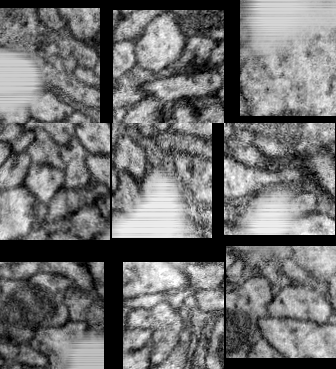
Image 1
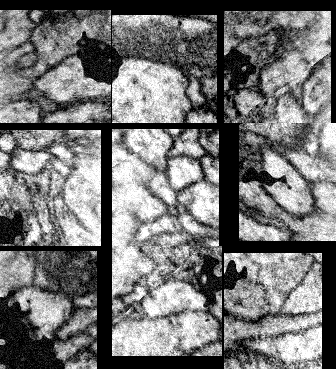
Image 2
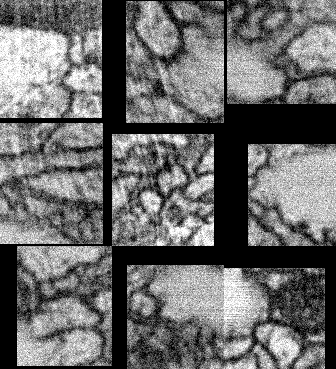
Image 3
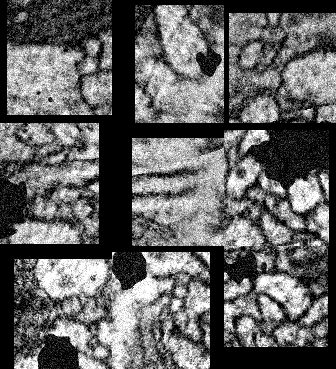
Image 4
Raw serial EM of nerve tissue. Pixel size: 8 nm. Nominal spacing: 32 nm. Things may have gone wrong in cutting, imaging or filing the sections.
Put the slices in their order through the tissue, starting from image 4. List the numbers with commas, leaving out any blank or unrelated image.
4, 3, 2, 1

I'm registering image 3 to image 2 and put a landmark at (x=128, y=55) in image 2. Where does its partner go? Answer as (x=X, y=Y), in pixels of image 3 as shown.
(x=11, y=20)

